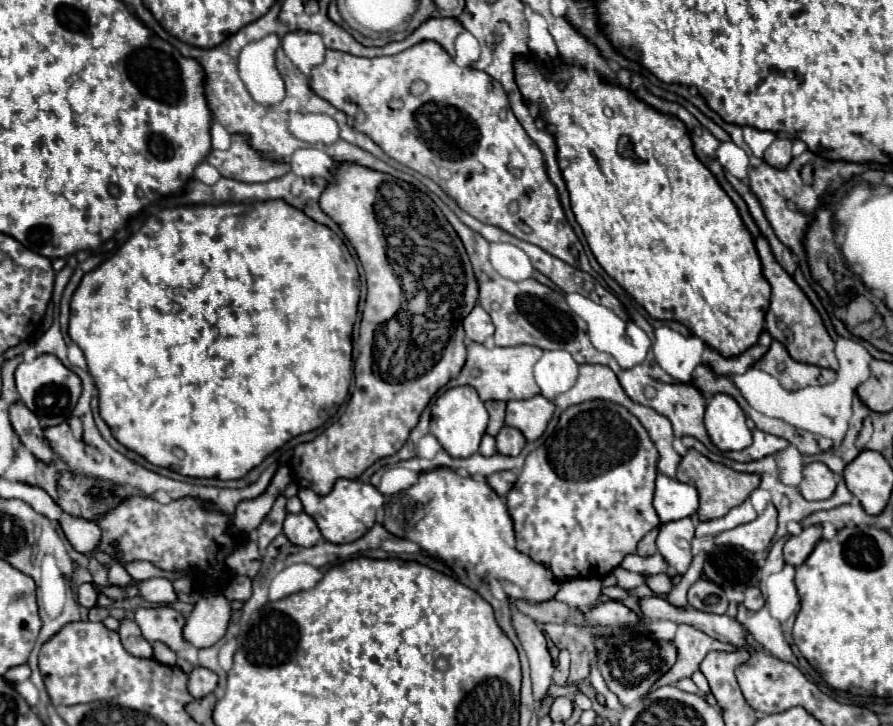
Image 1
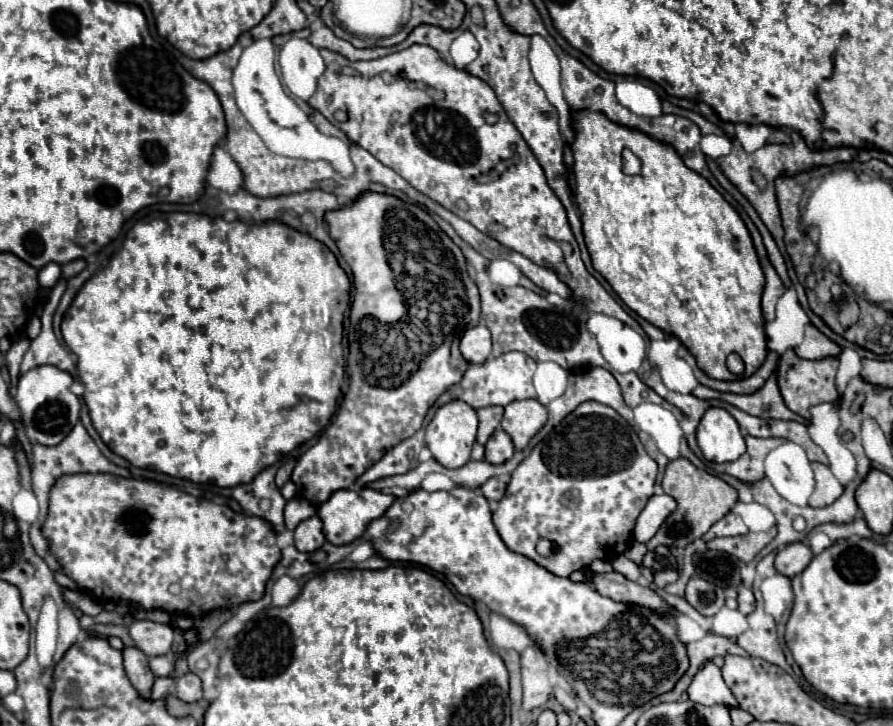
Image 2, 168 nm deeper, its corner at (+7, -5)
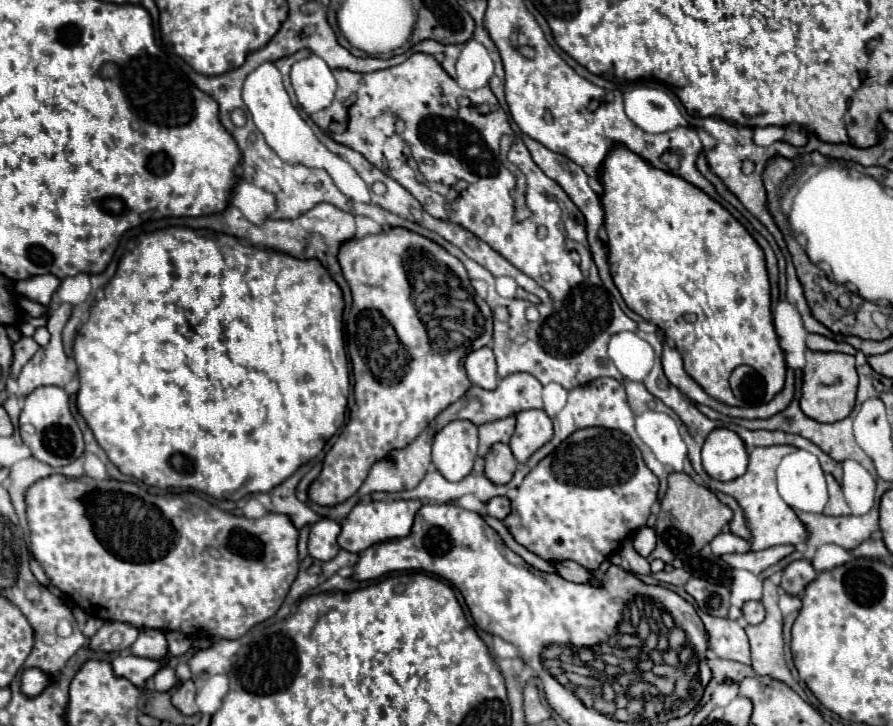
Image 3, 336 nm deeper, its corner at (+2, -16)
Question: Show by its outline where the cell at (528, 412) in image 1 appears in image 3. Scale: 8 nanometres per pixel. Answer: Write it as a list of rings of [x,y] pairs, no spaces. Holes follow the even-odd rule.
[[[524,410],[516,416],[516,432],[510,440],[514,458],[524,464],[540,446],[552,440],[552,420],[544,410]]]

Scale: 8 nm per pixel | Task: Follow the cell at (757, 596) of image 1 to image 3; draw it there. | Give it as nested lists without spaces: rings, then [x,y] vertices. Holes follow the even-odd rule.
[[[746,602],[742,606],[742,612],[744,612],[744,620],[748,624],[760,624],[764,620],[764,606],[762,606],[762,602]]]

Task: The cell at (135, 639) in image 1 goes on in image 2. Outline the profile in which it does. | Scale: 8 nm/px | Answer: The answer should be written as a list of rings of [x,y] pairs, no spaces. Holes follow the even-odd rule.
[[[123,647],[121,653],[123,653],[123,663],[125,663],[127,677],[131,679],[131,683],[135,685],[135,689],[143,697],[149,697],[153,681],[155,681],[155,675],[149,669],[147,655],[141,653],[137,647]]]

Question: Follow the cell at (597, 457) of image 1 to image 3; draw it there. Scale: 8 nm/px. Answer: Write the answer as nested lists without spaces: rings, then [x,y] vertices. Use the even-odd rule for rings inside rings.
[[[584,428],[584,430],[578,430],[574,432],[570,438],[566,438],[558,450],[554,450],[550,456],[546,456],[524,480],[522,484],[518,486],[518,496],[516,500],[512,500],[512,512],[510,516],[506,516],[504,524],[508,526],[510,534],[514,536],[514,540],[518,544],[522,544],[524,548],[528,548],[530,552],[542,556],[544,560],[574,560],[578,562],[580,566],[588,568],[588,570],[596,570],[604,560],[608,560],[616,548],[622,544],[624,538],[628,538],[628,534],[634,534],[640,526],[644,526],[644,522],[648,520],[650,516],[650,508],[652,504],[656,502],[658,498],[658,478],[646,468],[644,460],[642,460],[642,454],[640,450],[632,444],[630,438],[626,438],[622,432],[614,432],[614,430],[606,430],[606,428]]]

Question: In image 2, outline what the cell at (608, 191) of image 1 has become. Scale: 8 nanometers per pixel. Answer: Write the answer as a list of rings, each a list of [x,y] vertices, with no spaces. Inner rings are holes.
[[[591,109],[571,111],[571,125],[575,133],[575,139],[569,143],[573,153],[573,193],[581,211],[583,237],[593,267],[607,279],[629,309],[665,333],[673,333],[691,351],[697,365],[709,377],[725,381],[735,377],[725,365],[729,353],[737,353],[743,359],[745,375],[749,377],[767,355],[765,319],[761,315],[765,277],[739,213],[709,185],[705,177],[687,167],[669,143],[613,123],[607,115]],[[623,147],[643,149],[643,173],[623,173]]]

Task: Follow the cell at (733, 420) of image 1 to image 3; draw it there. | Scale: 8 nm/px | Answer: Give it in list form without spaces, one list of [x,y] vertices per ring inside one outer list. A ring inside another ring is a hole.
[[[716,428],[702,446],[702,466],[714,480],[726,482],[742,476],[748,466],[748,452],[736,432]]]

